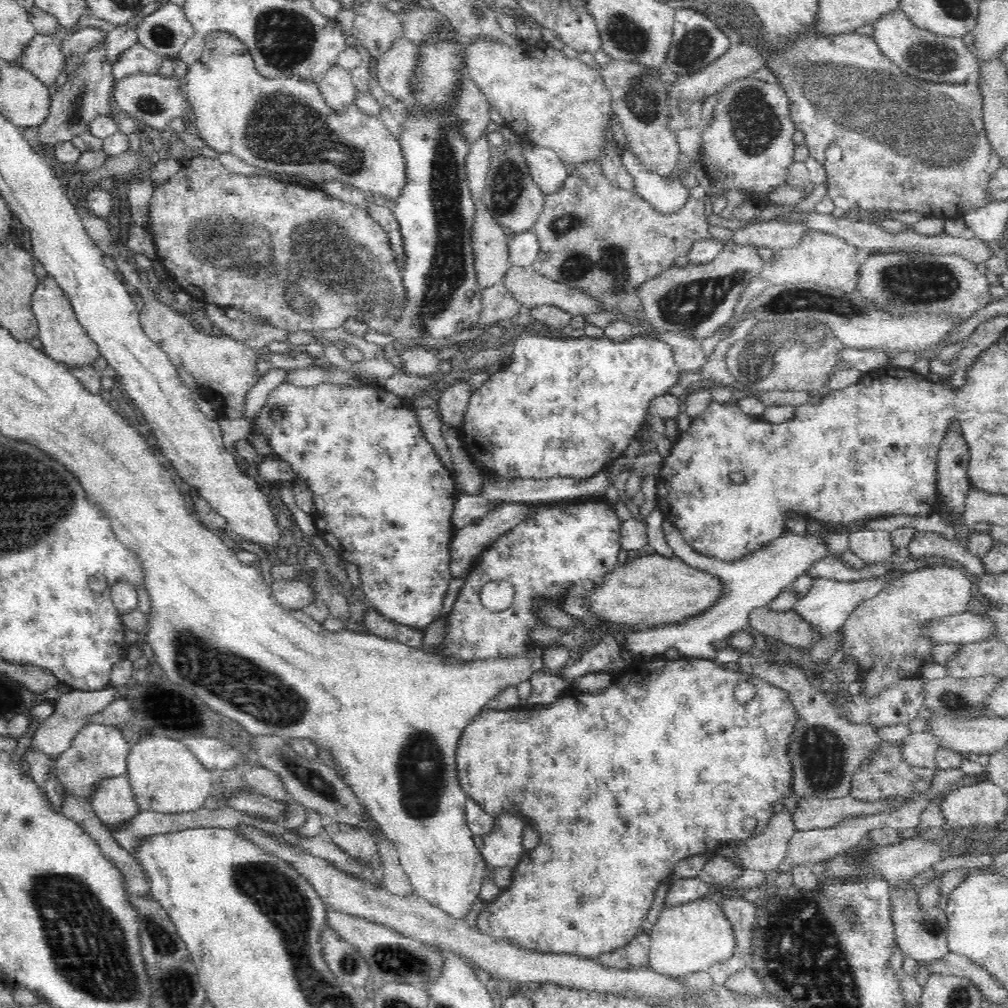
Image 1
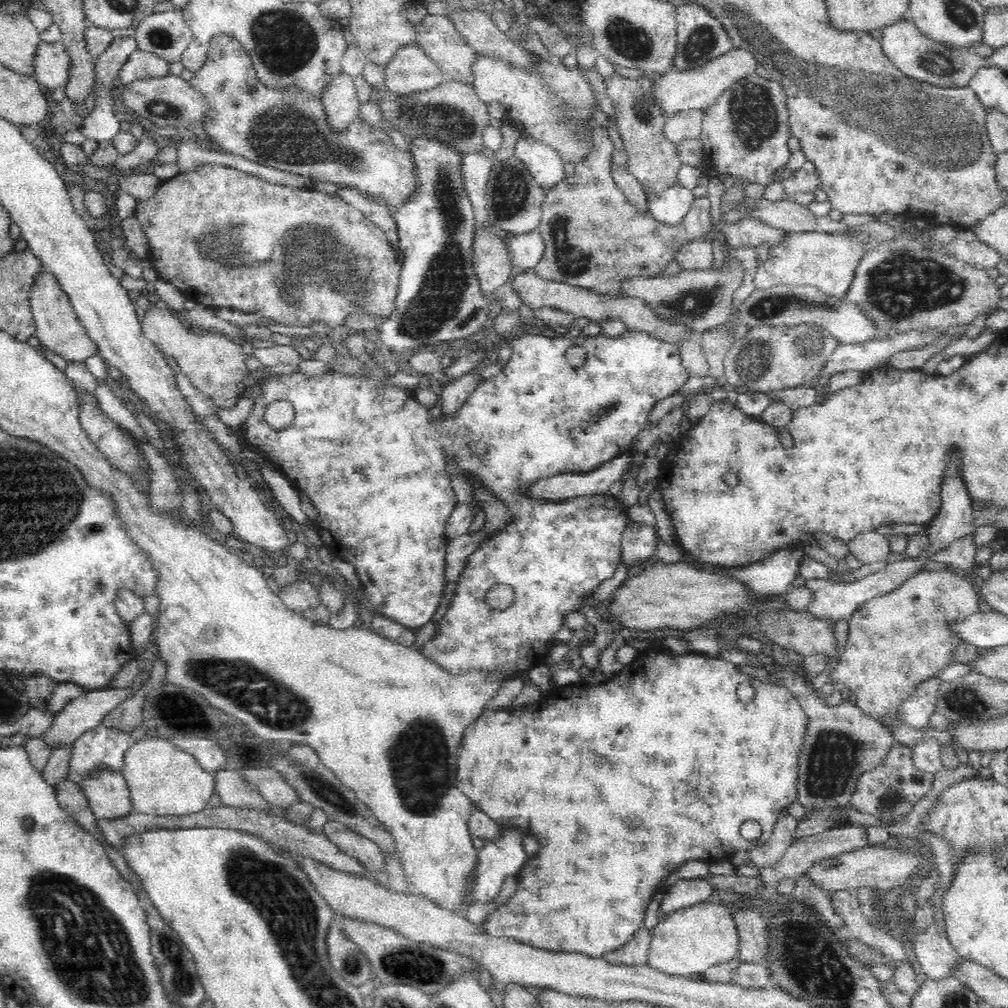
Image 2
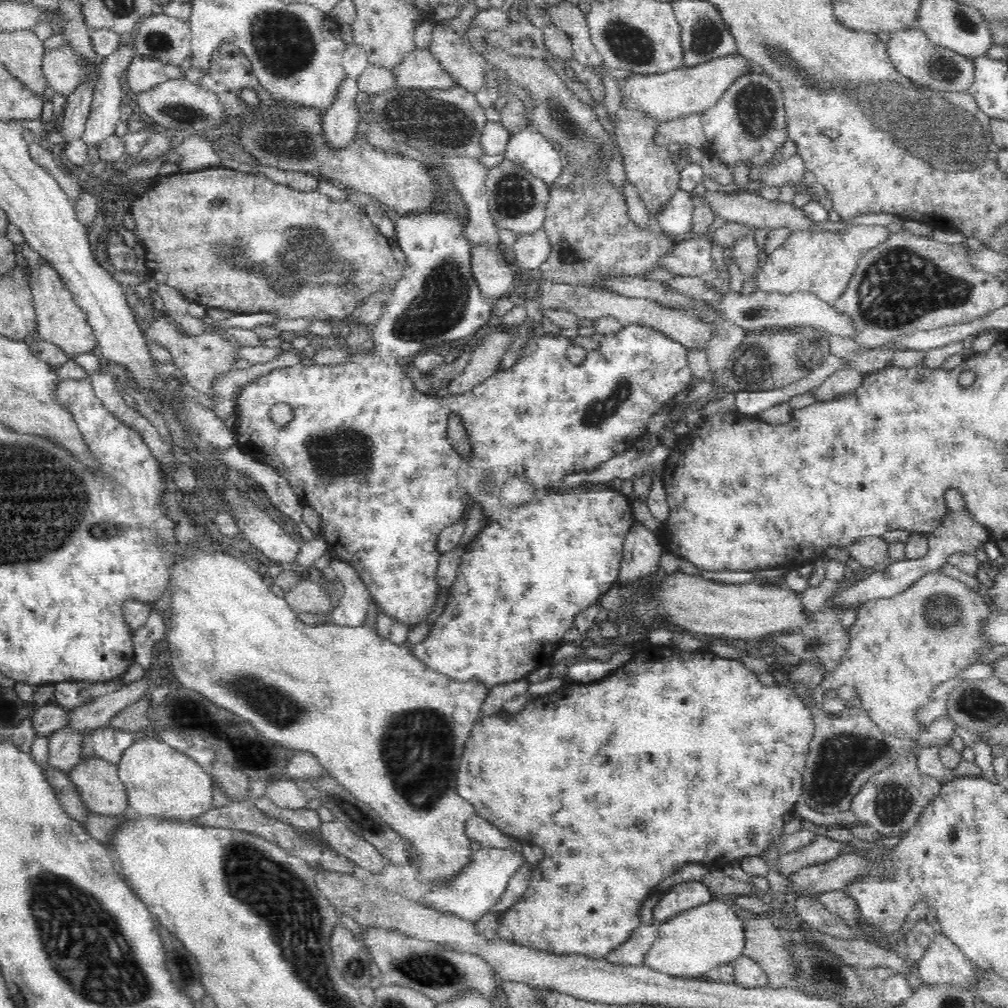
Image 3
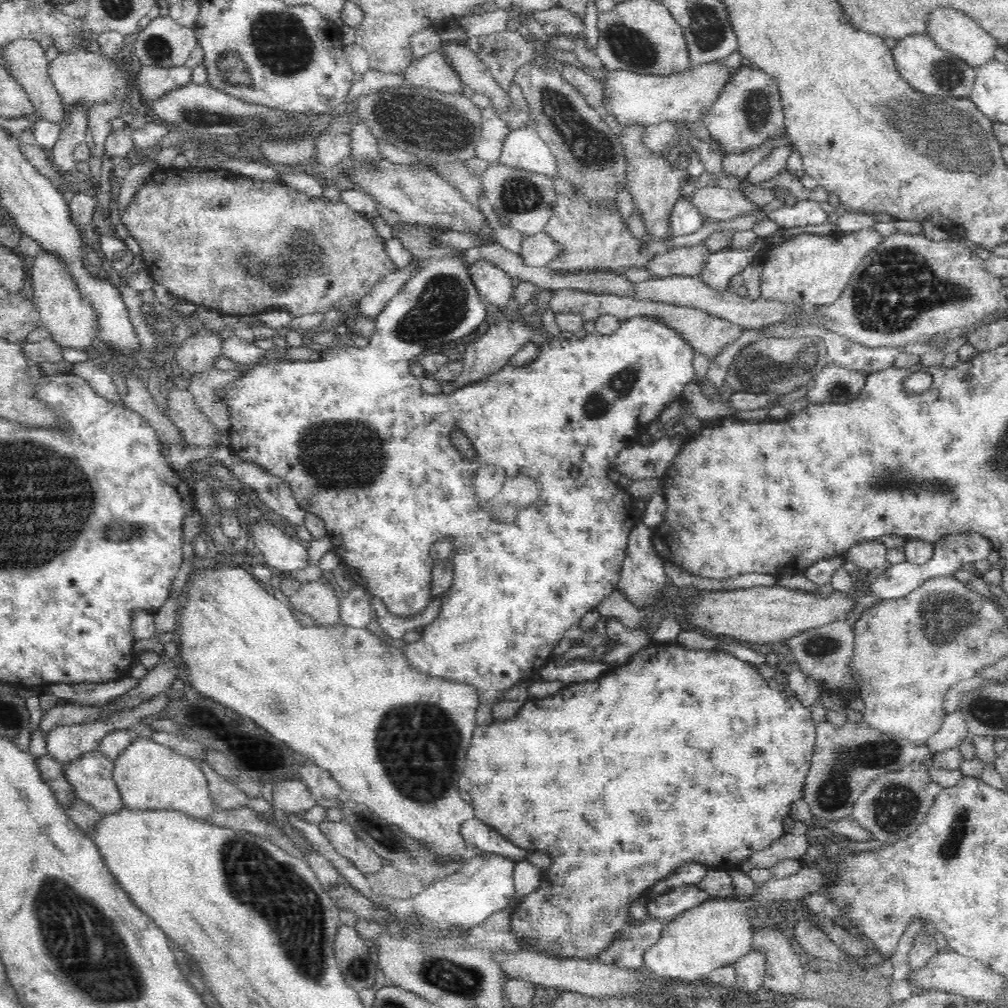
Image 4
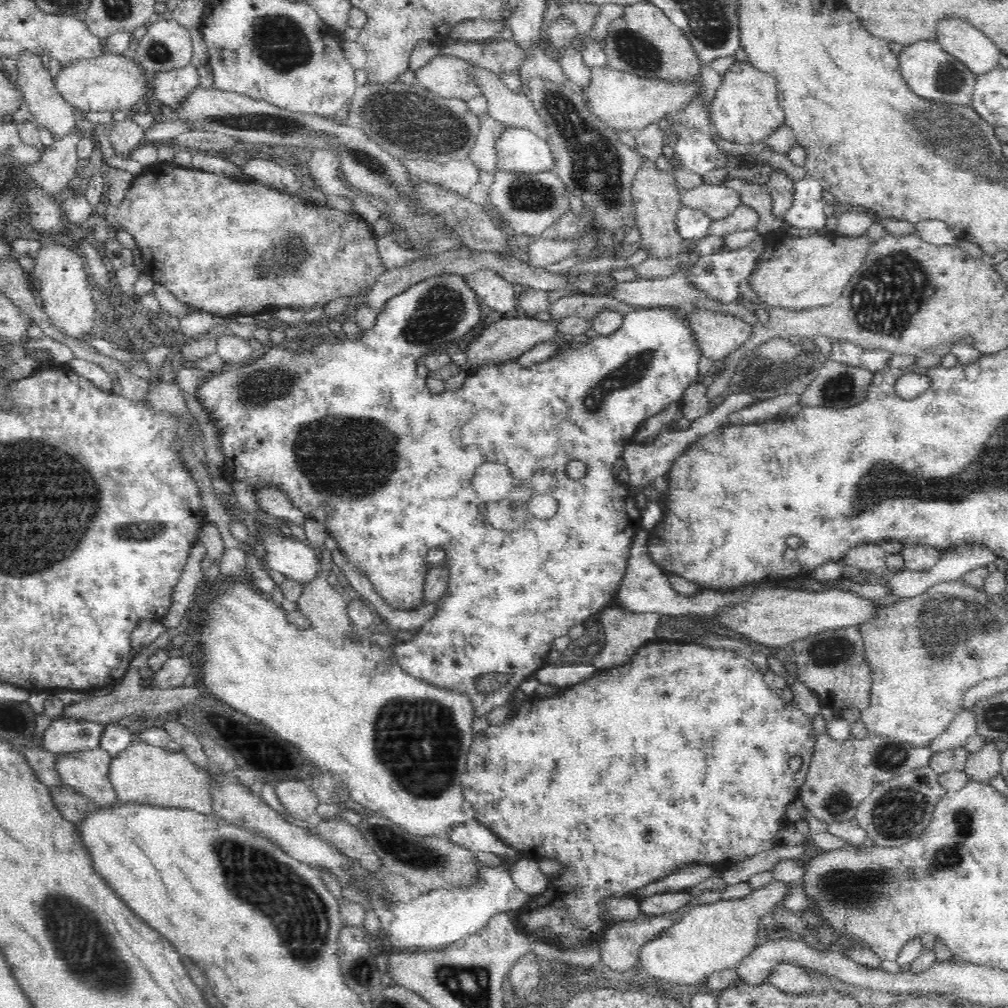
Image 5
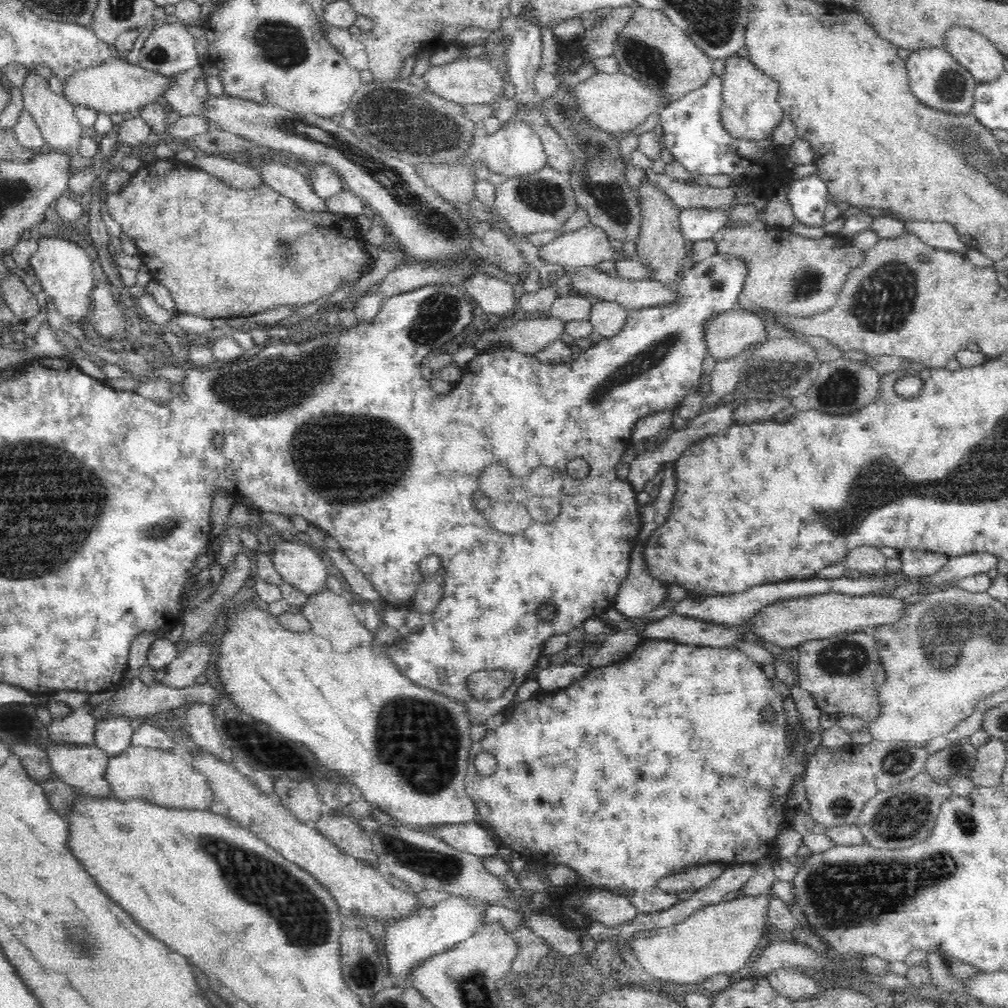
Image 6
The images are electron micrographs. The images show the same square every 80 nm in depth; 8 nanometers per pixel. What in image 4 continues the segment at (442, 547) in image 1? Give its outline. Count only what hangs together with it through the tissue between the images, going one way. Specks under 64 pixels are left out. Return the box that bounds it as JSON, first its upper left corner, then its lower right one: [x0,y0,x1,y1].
[214,225,695,706]

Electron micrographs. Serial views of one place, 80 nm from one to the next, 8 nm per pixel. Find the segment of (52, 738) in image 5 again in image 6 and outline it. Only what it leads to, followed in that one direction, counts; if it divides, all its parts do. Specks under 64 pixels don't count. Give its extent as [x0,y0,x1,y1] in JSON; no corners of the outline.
[47,694,109,744]

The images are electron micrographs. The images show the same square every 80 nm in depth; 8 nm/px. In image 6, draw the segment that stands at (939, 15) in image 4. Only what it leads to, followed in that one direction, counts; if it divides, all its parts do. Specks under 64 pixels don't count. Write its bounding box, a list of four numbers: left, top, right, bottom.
[946,28,1006,85]

